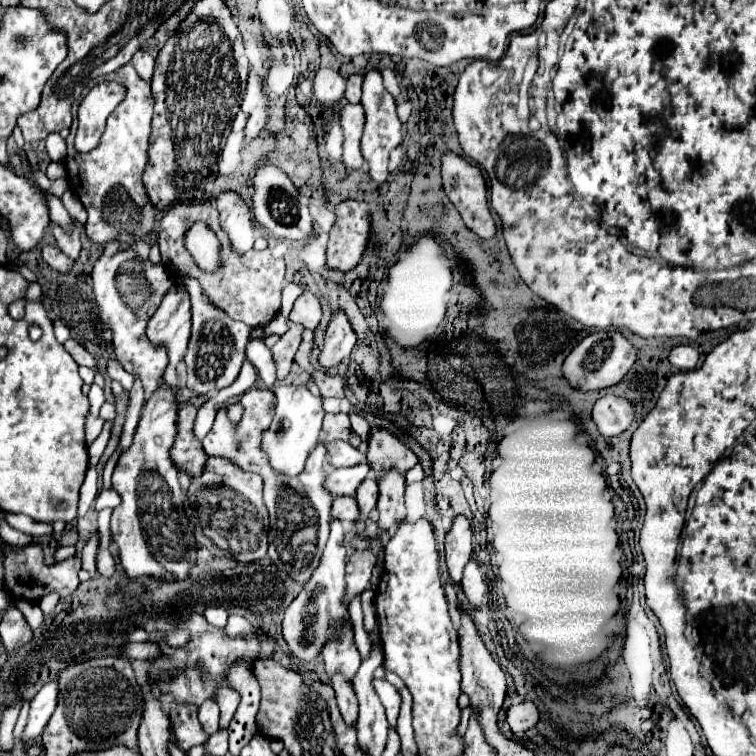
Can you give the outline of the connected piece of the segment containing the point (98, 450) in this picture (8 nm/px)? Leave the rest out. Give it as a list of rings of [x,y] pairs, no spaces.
[[[104,423],[99,439],[89,447],[89,467],[95,467],[95,465],[99,463],[99,460],[107,447],[109,433],[111,433],[111,423]]]

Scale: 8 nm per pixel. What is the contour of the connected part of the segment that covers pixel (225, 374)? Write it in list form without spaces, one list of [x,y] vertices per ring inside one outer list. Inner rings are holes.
[[[181,275],[177,279],[179,279],[179,285],[185,285],[185,289],[191,295],[191,315],[193,315],[191,317],[193,321],[191,341],[189,341],[189,349],[185,355],[187,387],[197,395],[207,395],[215,389],[229,387],[241,371],[241,363],[245,359],[245,345],[251,335],[251,327],[241,321],[233,321],[221,309],[207,303],[197,279],[189,279],[187,275]]]

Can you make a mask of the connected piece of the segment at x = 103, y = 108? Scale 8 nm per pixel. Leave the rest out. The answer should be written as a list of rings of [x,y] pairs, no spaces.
[[[101,81],[85,95],[85,99],[79,105],[77,119],[79,129],[75,137],[75,149],[85,153],[97,147],[107,115],[125,99],[125,85],[117,81]]]

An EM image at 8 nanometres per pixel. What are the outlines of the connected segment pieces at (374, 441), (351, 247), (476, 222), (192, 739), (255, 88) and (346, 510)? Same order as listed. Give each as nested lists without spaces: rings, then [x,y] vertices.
[[[371,429],[367,461],[369,461],[375,481],[381,479],[381,471],[387,471],[389,467],[393,467],[393,469],[401,471],[401,475],[405,475],[411,467],[417,465],[417,457],[413,455],[413,451],[407,449],[407,445],[403,445],[387,429]]]
[[[347,199],[335,207],[335,217],[327,243],[327,267],[349,271],[359,263],[367,247],[369,215],[365,205]]]
[[[445,151],[441,155],[441,177],[443,177],[443,189],[449,197],[449,201],[455,205],[459,211],[463,223],[477,233],[483,239],[491,239],[495,235],[495,221],[489,213],[489,203],[487,203],[487,185],[483,179],[483,173],[479,171],[477,165],[465,161],[461,155],[453,151]]]
[[[171,703],[171,713],[169,713],[175,733],[179,739],[179,749],[189,751],[193,745],[201,745],[207,741],[205,731],[201,729],[201,723],[197,719],[197,707],[187,705],[187,703]]]
[[[249,81],[247,93],[241,101],[241,111],[247,115],[245,125],[245,141],[255,139],[265,127],[265,95],[257,81]]]
[[[335,497],[331,507],[331,519],[339,519],[343,523],[353,523],[359,519],[359,509],[353,497]]]

